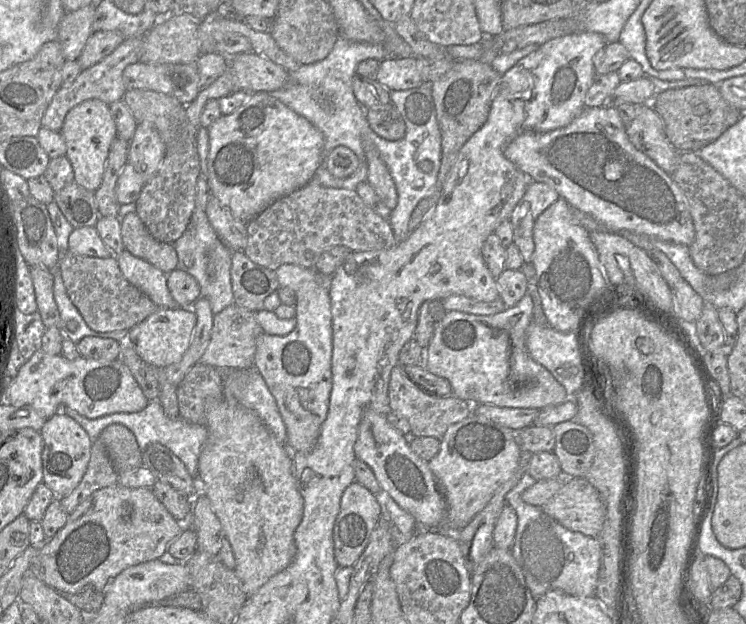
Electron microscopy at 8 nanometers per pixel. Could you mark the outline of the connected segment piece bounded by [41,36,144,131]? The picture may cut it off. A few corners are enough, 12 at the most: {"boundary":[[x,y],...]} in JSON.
{"boundary":[[144,36],[125,38],[111,54],[60,87],[41,126],[60,131],[83,101],[110,105],[127,91],[122,78],[139,62]]}

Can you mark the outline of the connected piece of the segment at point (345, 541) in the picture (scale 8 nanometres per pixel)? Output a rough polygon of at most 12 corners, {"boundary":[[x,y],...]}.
{"boundary":[[357,481],[343,492],[333,528],[339,567],[353,567],[382,516]]}

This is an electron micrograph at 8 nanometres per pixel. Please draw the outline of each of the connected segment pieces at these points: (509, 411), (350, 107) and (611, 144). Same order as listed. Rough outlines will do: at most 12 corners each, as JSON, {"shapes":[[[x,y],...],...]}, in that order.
{"shapes":[[[479,404],[473,414],[503,427],[533,425],[539,410]],[[340,36],[329,55],[289,72],[269,92],[337,146],[366,161],[357,66],[388,58],[384,45]],[[614,106],[503,153],[604,230],[689,247],[671,175]]]}

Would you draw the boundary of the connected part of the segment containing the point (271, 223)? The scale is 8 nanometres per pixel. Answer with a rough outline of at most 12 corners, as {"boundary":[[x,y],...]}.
{"boundary":[[313,177],[246,224],[244,253],[276,271],[334,246],[388,249],[355,190]]}

